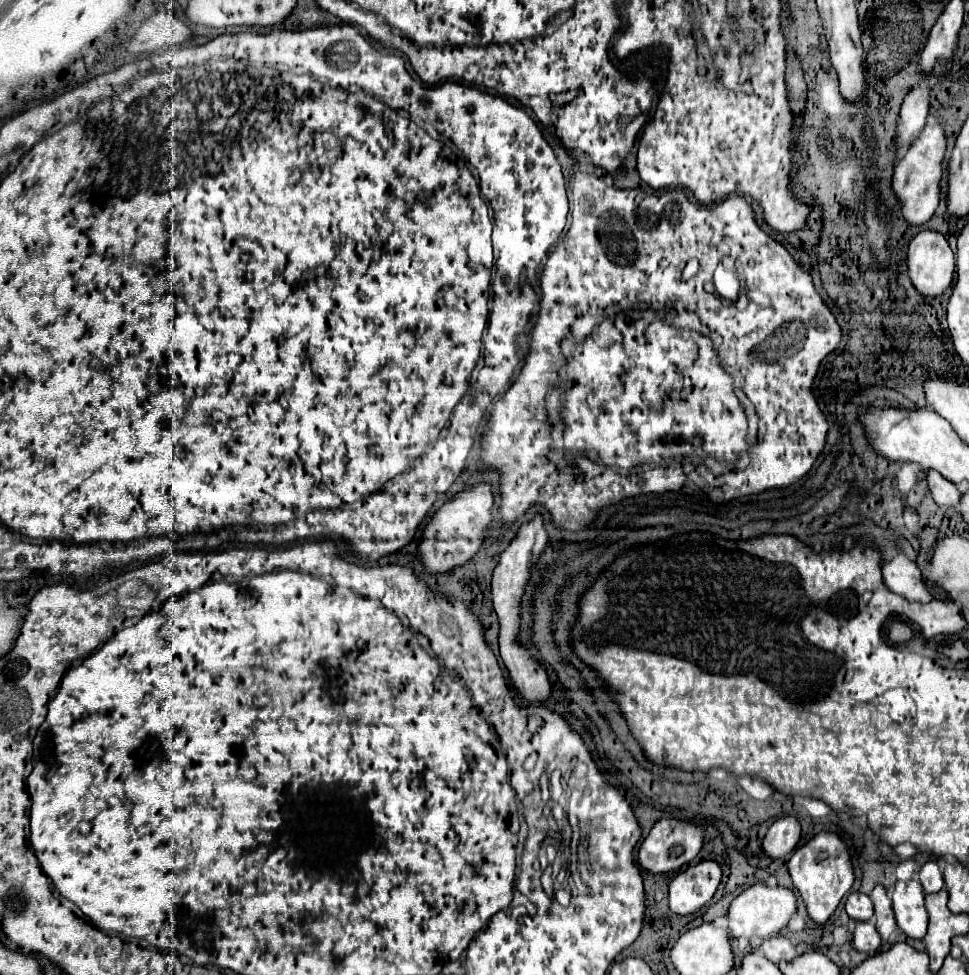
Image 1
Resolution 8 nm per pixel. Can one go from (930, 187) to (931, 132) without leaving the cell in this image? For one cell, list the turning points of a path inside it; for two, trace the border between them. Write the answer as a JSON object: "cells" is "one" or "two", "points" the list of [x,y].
{"cells":"one","points":[[932,160]]}

